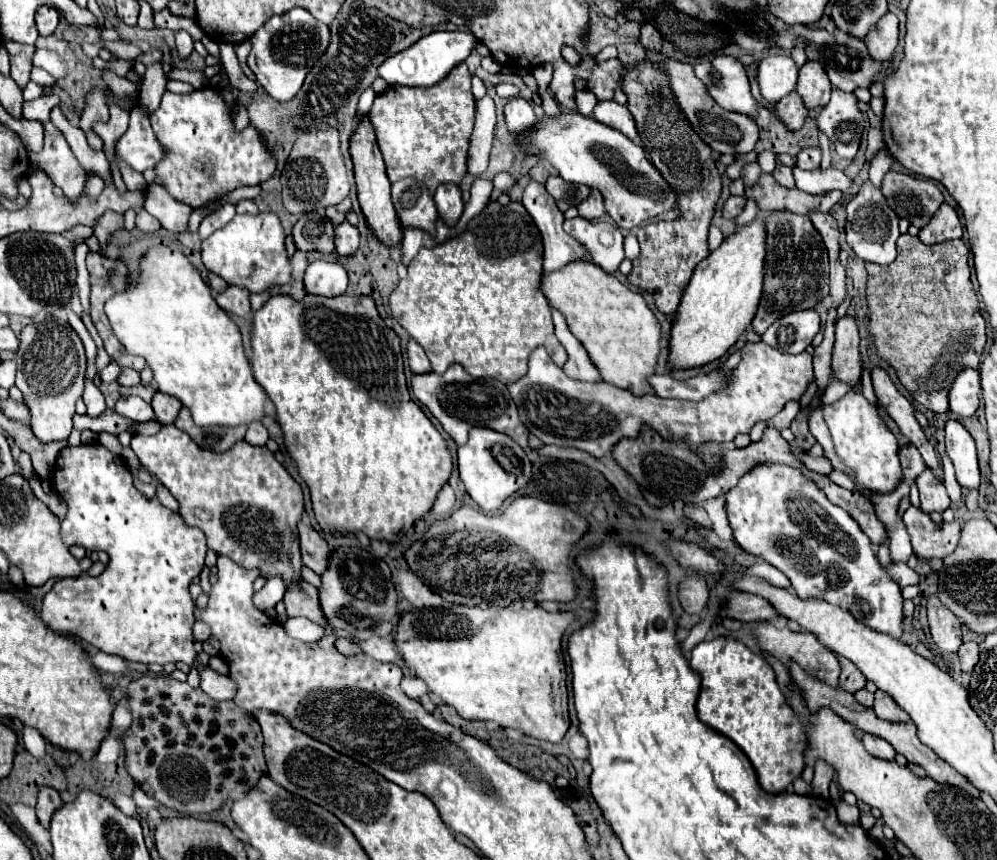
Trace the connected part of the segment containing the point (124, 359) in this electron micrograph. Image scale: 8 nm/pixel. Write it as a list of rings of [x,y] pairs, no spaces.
[[[89,251],[89,253],[87,253],[87,269],[89,269],[89,275],[91,275],[91,319],[93,319],[99,335],[101,335],[101,339],[103,339],[103,343],[105,343],[105,351],[107,351],[107,353],[111,355],[111,359],[117,361],[121,367],[131,367],[131,369],[135,369],[135,371],[141,371],[141,369],[147,365],[145,359],[143,359],[143,357],[137,357],[137,355],[131,355],[131,353],[125,351],[125,347],[123,347],[123,345],[119,343],[119,339],[115,337],[115,333],[113,333],[113,329],[111,329],[111,325],[109,325],[109,319],[107,319],[107,315],[105,315],[105,311],[103,311],[103,305],[105,305],[107,299],[111,299],[111,297],[117,295],[117,293],[123,293],[123,291],[129,287],[129,267],[127,267],[127,263],[121,261],[121,259],[109,259],[109,257],[101,255],[101,253]]]

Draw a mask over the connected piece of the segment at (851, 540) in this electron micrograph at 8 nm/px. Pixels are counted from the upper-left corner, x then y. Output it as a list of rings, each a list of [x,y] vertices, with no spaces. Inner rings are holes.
[[[765,463],[763,467],[755,467],[751,475],[743,475],[737,487],[729,489],[725,495],[727,517],[733,529],[733,539],[745,551],[763,557],[767,563],[783,571],[793,589],[801,599],[821,599],[835,607],[849,611],[859,623],[865,627],[901,639],[903,635],[903,597],[901,589],[893,579],[883,575],[883,565],[871,551],[871,541],[859,529],[855,519],[841,507],[833,505],[823,491],[811,483],[811,479],[799,475],[799,471],[791,467],[779,467]]]

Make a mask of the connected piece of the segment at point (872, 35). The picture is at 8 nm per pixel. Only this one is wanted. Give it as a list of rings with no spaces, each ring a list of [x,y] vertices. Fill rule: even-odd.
[[[895,13],[883,15],[867,35],[867,47],[877,61],[889,61],[899,43],[899,19]]]

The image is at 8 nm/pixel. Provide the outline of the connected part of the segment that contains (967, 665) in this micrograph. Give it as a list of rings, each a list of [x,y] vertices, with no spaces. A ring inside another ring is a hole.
[[[963,643],[959,647],[959,659],[961,659],[961,669],[963,671],[973,671],[973,667],[977,665],[979,661],[979,649],[977,649],[977,643]]]

